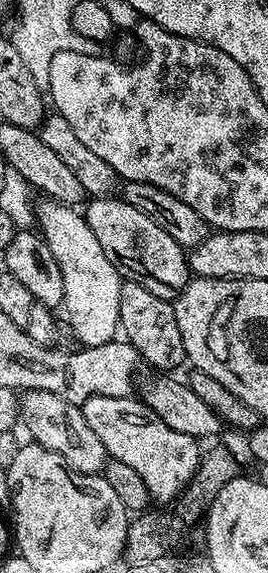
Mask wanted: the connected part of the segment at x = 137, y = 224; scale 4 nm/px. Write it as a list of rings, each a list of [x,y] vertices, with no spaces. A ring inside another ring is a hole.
[[[93,197],[84,204],[83,216],[103,253],[126,272],[129,270],[133,274],[130,276],[155,293],[155,297],[172,301],[188,285],[191,272],[186,248],[167,237],[147,213],[139,213],[139,209],[127,205],[120,197]]]

